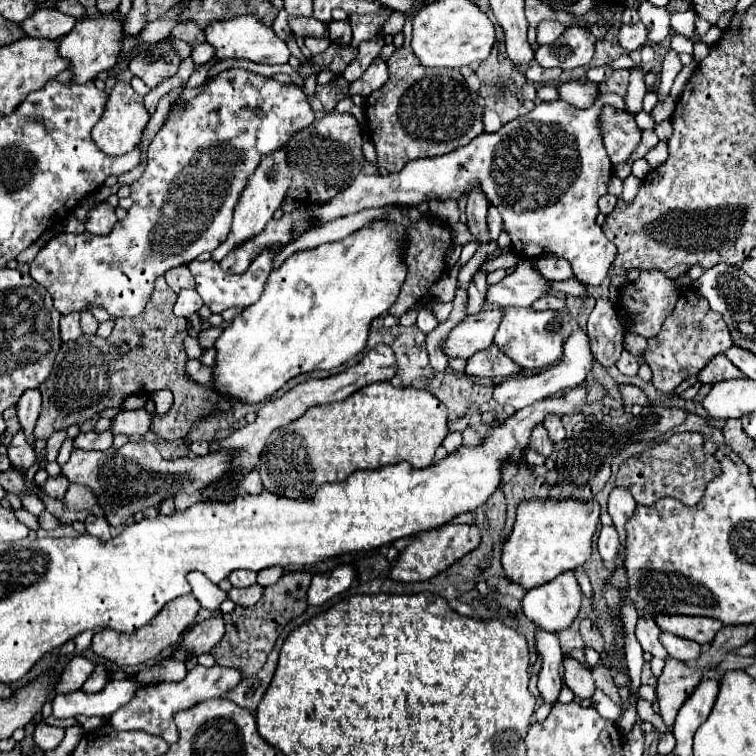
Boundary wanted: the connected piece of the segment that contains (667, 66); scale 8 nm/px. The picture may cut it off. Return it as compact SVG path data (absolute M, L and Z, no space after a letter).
M667 51L667 55L665 55L665 59L663 59L663 71L661 71L661 85L659 85L659 89L657 89L657 93L665 99L667 97L667 93L669 93L669 89L671 89L671 85L673 85L673 79L677 77L677 73L681 71L681 61L679 61L679 55L675 53L675 51Z

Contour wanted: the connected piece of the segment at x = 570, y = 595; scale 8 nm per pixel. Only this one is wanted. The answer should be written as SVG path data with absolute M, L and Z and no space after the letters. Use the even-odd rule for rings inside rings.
M573 569L563 571L553 581L529 589L523 597L523 613L541 629L557 633L573 623L581 607L581 585Z

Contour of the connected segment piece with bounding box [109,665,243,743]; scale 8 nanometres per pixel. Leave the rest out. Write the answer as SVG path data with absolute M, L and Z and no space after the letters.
M195 665L191 671L187 671L187 677L179 683L157 683L157 685L147 685L145 689L139 689L135 693L133 701L129 701L129 705L123 705L117 713L113 713L109 721L119 731L139 729L139 731L145 731L149 735L159 735L167 743L175 743L177 741L177 727L175 727L171 717L177 711L189 709L205 699L225 697L225 693L229 693L241 679L243 679L243 673L239 669L233 669L233 667Z

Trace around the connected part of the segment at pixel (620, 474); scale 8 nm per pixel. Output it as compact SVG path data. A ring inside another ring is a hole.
M675 433L665 443L625 459L617 471L617 485L629 489L641 505L655 505L663 497L673 497L683 505L695 505L701 501L705 487L721 475L721 463L711 453L705 453L703 445L705 437L701 433Z

